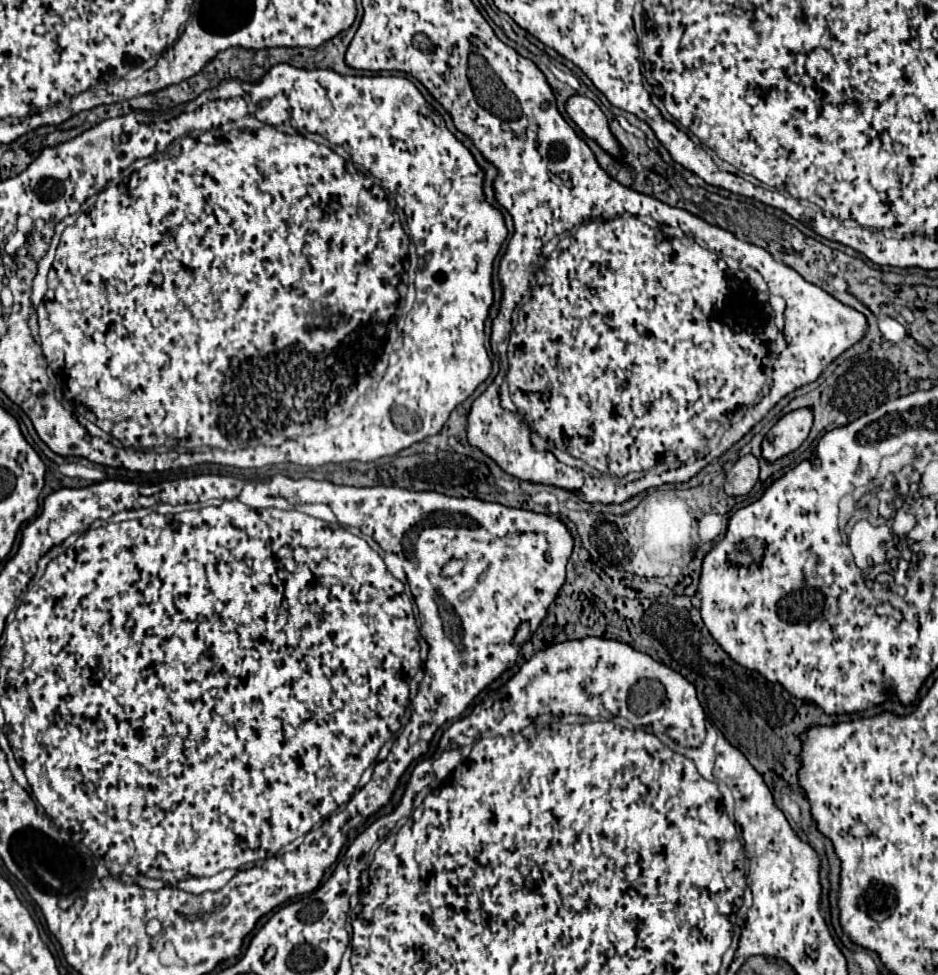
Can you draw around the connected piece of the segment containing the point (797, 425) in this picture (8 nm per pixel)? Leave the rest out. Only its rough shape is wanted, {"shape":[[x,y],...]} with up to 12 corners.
{"shape":[[787,413],[765,435],[763,459],[773,463],[807,439],[813,413]]}

